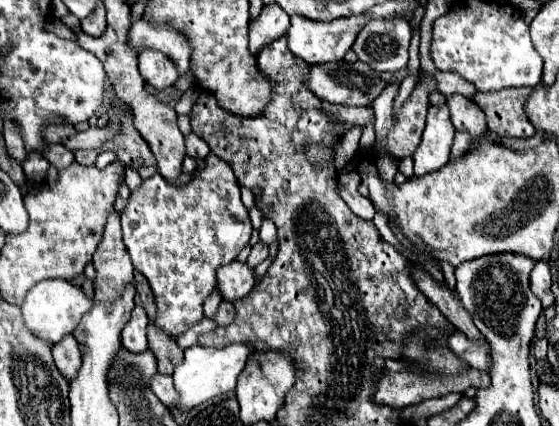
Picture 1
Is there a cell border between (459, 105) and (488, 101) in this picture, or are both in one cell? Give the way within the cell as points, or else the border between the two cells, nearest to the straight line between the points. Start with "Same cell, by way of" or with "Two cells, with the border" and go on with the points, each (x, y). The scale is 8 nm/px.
Two cells, with the border (470, 98), (471, 101), (474, 101), (484, 111), (484, 114), (487, 118), (487, 127), (489, 127), (490, 130)

